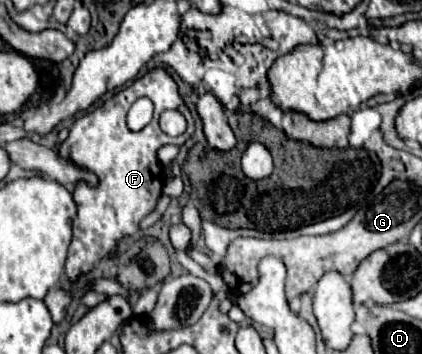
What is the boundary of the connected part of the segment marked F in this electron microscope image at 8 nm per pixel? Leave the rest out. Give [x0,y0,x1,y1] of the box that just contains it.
[59,68,195,282]

